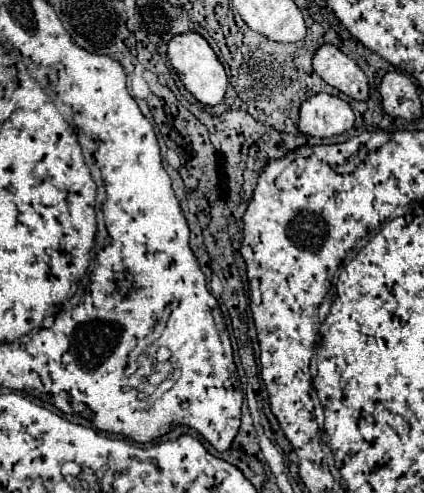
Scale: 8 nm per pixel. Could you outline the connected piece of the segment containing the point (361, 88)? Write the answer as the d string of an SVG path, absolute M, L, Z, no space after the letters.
M323 44L313 54L313 70L333 88L341 90L349 98L367 100L369 86L361 68L333 44Z

